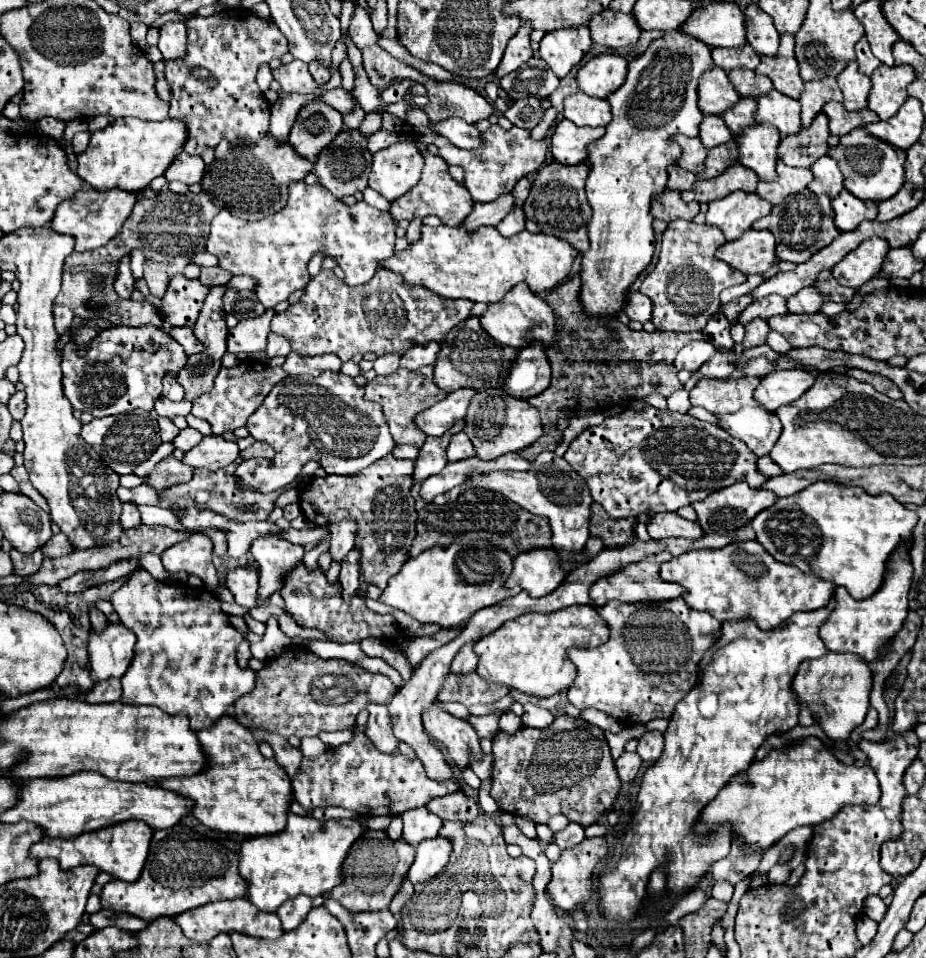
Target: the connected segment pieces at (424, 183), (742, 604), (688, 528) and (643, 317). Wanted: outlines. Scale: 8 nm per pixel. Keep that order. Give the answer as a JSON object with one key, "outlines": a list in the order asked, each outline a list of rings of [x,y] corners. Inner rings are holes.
{"outlines":[[[[425,152],[425,166],[423,166],[423,174],[421,180],[415,184],[415,188],[411,188],[403,198],[397,198],[395,202],[391,202],[391,216],[399,222],[399,220],[413,220],[413,218],[423,218],[429,214],[439,216],[445,222],[445,216],[449,214],[449,224],[457,224],[461,226],[461,222],[471,214],[473,210],[473,200],[471,194],[459,184],[455,182],[449,172],[447,172],[447,162],[443,162],[441,156],[433,156],[429,152]]],[[[757,540],[733,542],[719,550],[691,550],[663,562],[659,576],[667,582],[681,584],[685,588],[681,598],[693,610],[705,610],[719,622],[753,618],[763,630],[783,624],[793,612],[809,612],[827,606],[835,590],[833,582],[777,562]]],[[[647,510],[649,522],[647,530],[651,538],[669,538],[669,536],[681,536],[689,540],[697,540],[703,536],[703,530],[697,522],[689,522],[687,518],[681,518],[677,512],[663,512],[663,514],[651,514]]],[[[629,292],[623,310],[631,320],[647,322],[651,318],[651,300],[641,292]]]]}

